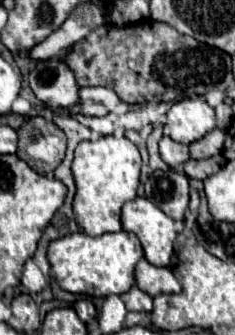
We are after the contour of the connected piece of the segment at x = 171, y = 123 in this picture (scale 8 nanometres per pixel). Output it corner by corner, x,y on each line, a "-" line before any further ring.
179,100
167,112
169,138
181,144
191,144
215,128
215,112
199,100

